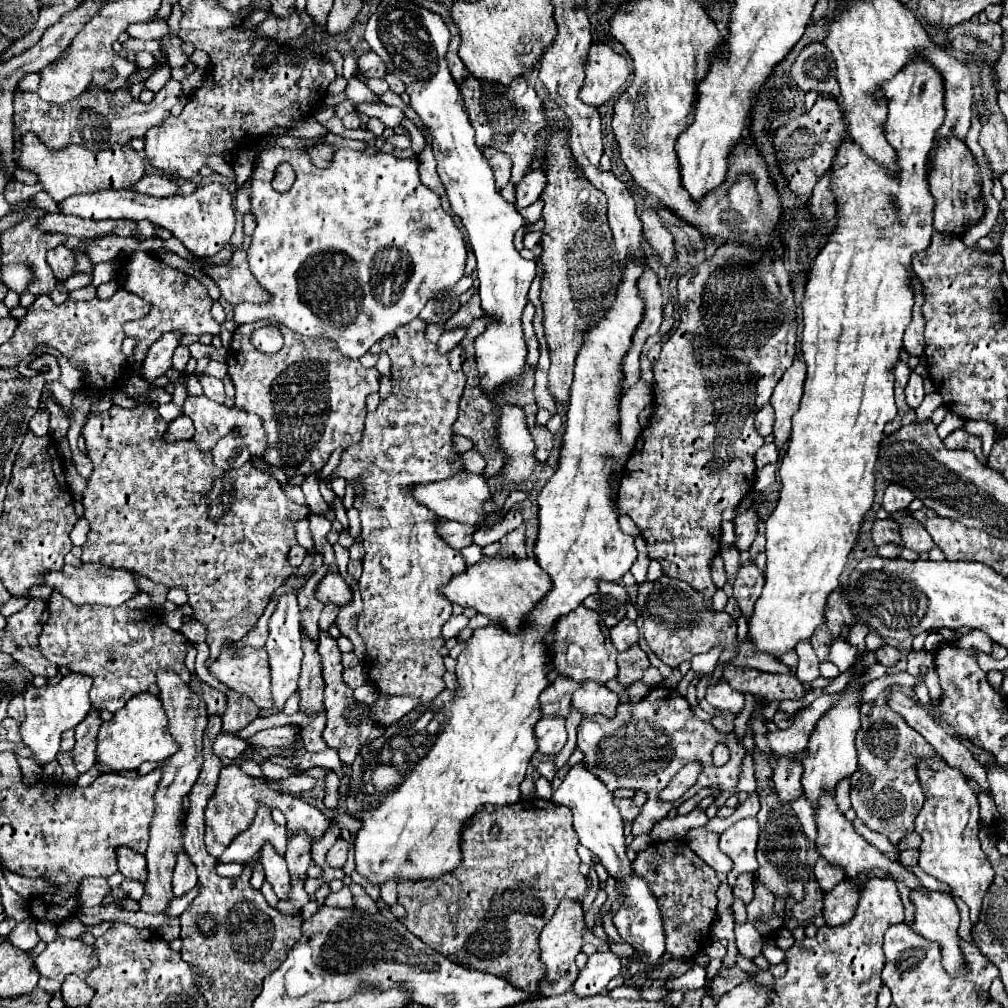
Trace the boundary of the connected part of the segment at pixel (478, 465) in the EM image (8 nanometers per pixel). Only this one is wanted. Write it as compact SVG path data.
M469 450L465 454L459 454L459 460L461 460L463 468L469 472L473 472L473 474L483 472L483 456L477 450Z

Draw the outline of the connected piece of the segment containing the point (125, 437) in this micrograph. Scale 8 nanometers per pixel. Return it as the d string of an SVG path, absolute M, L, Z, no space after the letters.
M141 404L133 410L113 406L103 414L87 414L81 436L87 442L93 472L83 494L83 506L91 530L83 544L81 562L135 570L155 584L183 588L193 608L193 618L209 630L209 666L227 638L241 640L255 626L275 588L293 574L287 554L297 544L295 524L309 510L303 504L291 502L273 476L259 472L251 464L247 464L247 472L225 474L213 466L211 454L199 454L191 440L163 444L165 430L167 422L151 404Z

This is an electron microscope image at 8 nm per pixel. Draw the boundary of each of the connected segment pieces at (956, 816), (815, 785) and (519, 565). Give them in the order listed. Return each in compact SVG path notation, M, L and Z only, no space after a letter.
M943 758L919 762L919 782L925 804L915 818L915 832L923 838L919 848L919 868L929 876L945 882L951 894L963 900L971 910L971 924L979 922L981 902L993 882L993 868L979 842L979 804L977 792L959 770L947 766Z
M859 686L847 688L845 690L845 698L839 700L831 710L827 710L811 738L809 738L809 756L803 760L803 790L805 790L805 798L811 802L813 808L819 806L819 800L823 794L835 796L835 788L841 780L853 776L853 772L857 770L857 750L855 750L855 734L859 730Z
M481 558L481 562L467 566L463 574L457 574L447 586L443 586L443 596L451 602L475 608L485 614L493 624L503 626L509 634L519 634L527 626L531 610L551 592L553 582L549 574L537 564L535 558L513 560L513 558Z

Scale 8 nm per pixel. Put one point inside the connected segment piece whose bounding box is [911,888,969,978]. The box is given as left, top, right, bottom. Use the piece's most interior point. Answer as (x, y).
(937, 917)

